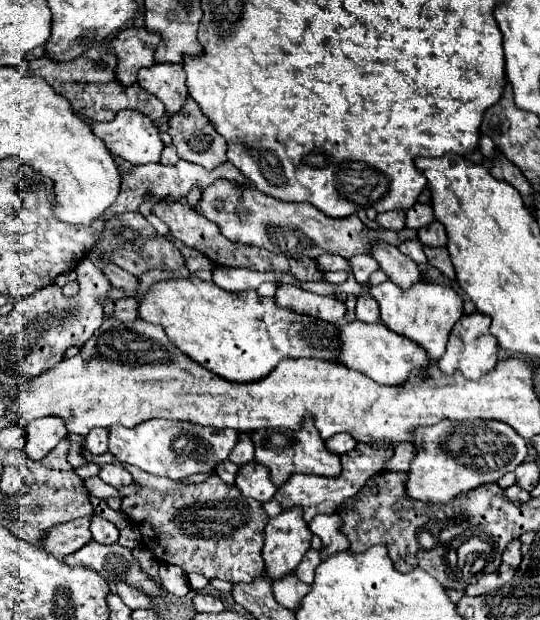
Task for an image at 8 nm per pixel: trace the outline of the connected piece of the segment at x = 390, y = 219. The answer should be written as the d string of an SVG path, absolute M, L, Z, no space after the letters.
M393 210L393 212L383 212L375 218L375 222L381 226L381 228L387 228L387 230L403 230L405 228L405 212L403 210Z

